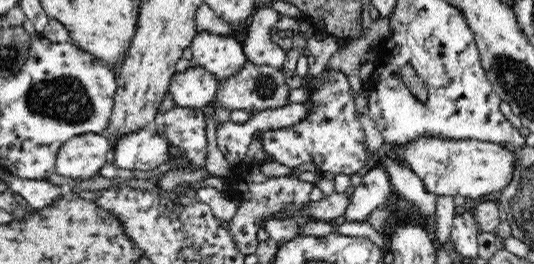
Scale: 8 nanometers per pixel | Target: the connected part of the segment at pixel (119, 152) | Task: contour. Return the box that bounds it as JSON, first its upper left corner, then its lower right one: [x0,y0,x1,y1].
[109,121,171,171]

